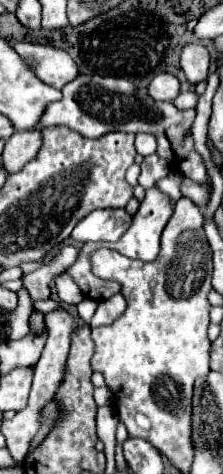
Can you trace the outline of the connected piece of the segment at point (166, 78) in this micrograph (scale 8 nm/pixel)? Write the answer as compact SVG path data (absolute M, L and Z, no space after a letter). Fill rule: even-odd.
M161 73L151 81L151 87L147 89L147 93L155 99L155 101L173 101L179 95L179 79L171 73Z

